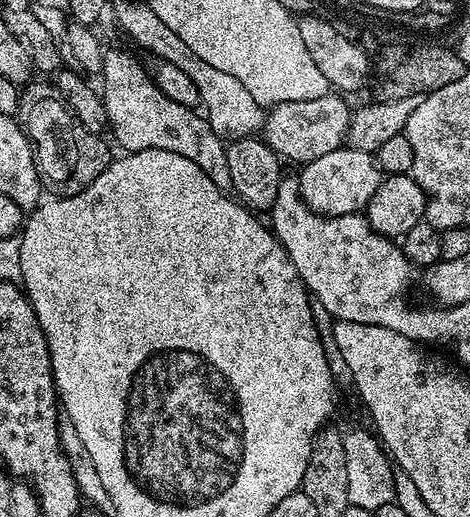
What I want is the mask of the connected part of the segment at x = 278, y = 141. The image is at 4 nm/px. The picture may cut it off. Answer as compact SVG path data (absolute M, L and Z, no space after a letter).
M329 91L318 99L286 101L273 105L267 110L264 118L262 140L285 162L297 161L297 166L300 167L319 159L321 155L330 155L330 151L345 144L348 124L353 115L353 110L348 109L343 100L347 101L343 96Z

